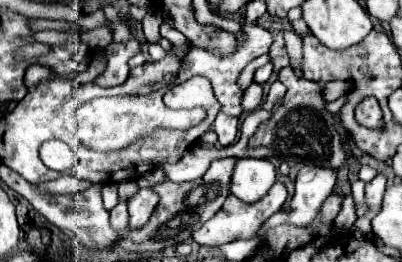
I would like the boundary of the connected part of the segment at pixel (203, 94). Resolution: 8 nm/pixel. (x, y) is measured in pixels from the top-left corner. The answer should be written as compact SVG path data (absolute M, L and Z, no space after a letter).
M194 76L182 84L172 86L166 96L164 96L164 104L170 108L196 108L202 106L208 110L208 118L202 122L204 126L212 126L212 120L216 118L220 104L212 94L212 86L206 78L202 76Z

